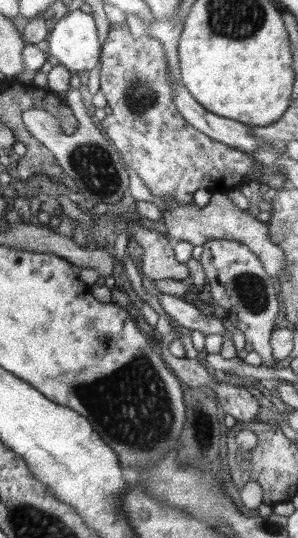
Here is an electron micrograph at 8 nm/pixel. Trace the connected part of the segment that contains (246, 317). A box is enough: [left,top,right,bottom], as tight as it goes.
[200,239,281,368]

